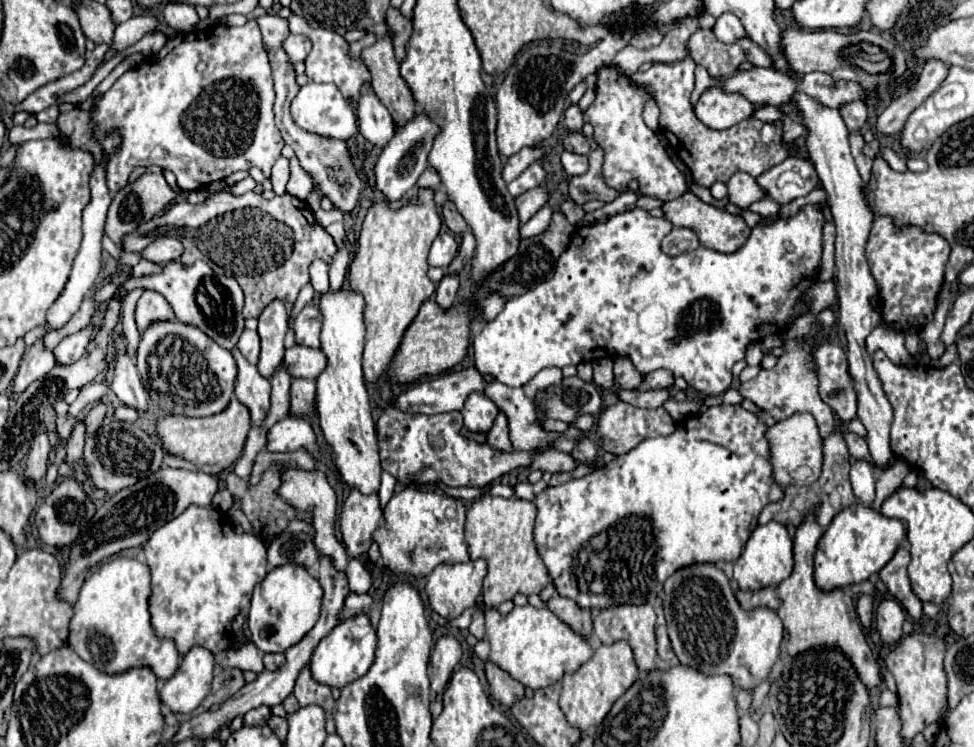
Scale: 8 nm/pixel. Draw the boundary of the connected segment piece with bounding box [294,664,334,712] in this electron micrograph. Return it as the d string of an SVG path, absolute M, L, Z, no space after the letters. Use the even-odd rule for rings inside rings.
M306 664L298 678L296 678L296 686L294 686L294 696L298 698L298 702L304 706L304 704L320 704L326 712L332 712L334 708L334 698L332 698L332 692L326 684L320 684L312 678L310 674L310 666Z

